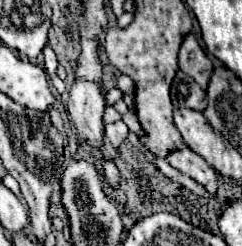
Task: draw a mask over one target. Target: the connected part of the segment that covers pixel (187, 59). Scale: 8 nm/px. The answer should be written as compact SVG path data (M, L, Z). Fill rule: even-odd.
M191 32L185 36L185 40L181 44L179 68L185 74L189 74L203 90L207 90L207 82L209 82L209 76L213 72L213 64Z

